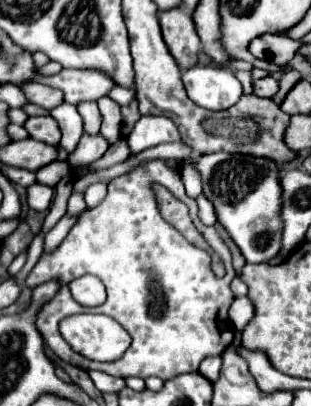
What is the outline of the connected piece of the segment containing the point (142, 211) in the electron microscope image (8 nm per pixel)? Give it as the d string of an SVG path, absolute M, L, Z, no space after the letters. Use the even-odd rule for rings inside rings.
M164 160L146 162L134 172L112 180L108 184L108 196L96 208L88 208L54 254L44 252L26 278L26 286L40 286L50 280L60 282L58 294L42 308L36 324L48 348L60 360L84 372L100 370L116 378L158 376L162 380L170 380L184 372L196 372L204 358L222 354L234 340L234 326L228 316L228 308L234 302L234 294L230 290L230 282L234 278L232 254L228 274L224 278L216 278L210 268L210 254L192 246L160 216L152 190L154 182L168 188L190 208L190 218L206 236L208 244L224 244L214 226L204 226L200 222L196 202L186 194L178 170L170 168ZM84 274L98 276L104 282L108 292L104 304L84 308L72 298L68 284ZM80 312L112 316L128 330L132 346L120 360L110 364L92 362L72 352L72 348L66 348L66 340L60 336L58 324L62 318Z

